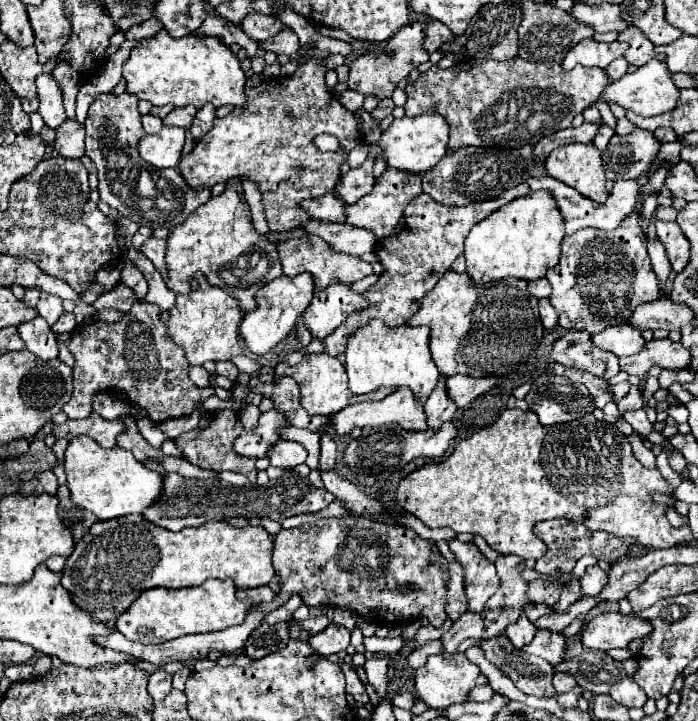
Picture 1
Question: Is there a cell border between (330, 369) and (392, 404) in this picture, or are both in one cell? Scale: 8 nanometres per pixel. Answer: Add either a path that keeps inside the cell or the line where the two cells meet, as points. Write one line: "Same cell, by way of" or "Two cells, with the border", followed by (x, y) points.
Two cells, with the border (329, 416), (342, 411), (342, 408), (352, 404), (383, 400), (388, 394), (397, 389)

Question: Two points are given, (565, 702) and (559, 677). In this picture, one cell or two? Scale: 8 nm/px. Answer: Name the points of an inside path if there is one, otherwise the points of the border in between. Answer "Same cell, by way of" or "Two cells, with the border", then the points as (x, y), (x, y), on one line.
Two cells, with the border (557, 694), (568, 693), (571, 692), (574, 688), (579, 687)

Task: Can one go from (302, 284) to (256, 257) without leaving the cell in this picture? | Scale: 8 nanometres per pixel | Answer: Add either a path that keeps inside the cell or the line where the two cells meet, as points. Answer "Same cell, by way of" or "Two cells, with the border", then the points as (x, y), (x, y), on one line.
Two cells, with the border (245, 313), (255, 310), (255, 297), (258, 290), (283, 275)

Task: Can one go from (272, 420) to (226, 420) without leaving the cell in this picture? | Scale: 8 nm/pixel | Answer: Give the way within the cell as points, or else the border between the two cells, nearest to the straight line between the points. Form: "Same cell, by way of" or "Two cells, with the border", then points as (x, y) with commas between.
Two cells, with the border (243, 429), (241, 435), (238, 436), (238, 439), (234, 440), (234, 452), (237, 452), (240, 456), (245, 456), (246, 458), (254, 458), (257, 460)

